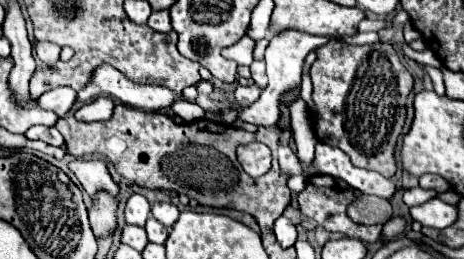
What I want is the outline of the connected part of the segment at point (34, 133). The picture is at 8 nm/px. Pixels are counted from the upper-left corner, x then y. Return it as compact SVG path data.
M36 125L36 127L30 127L26 133L24 133L26 139L40 139L48 145L56 145L56 147L64 147L64 137L60 135L60 131L56 127L42 127L42 125Z

